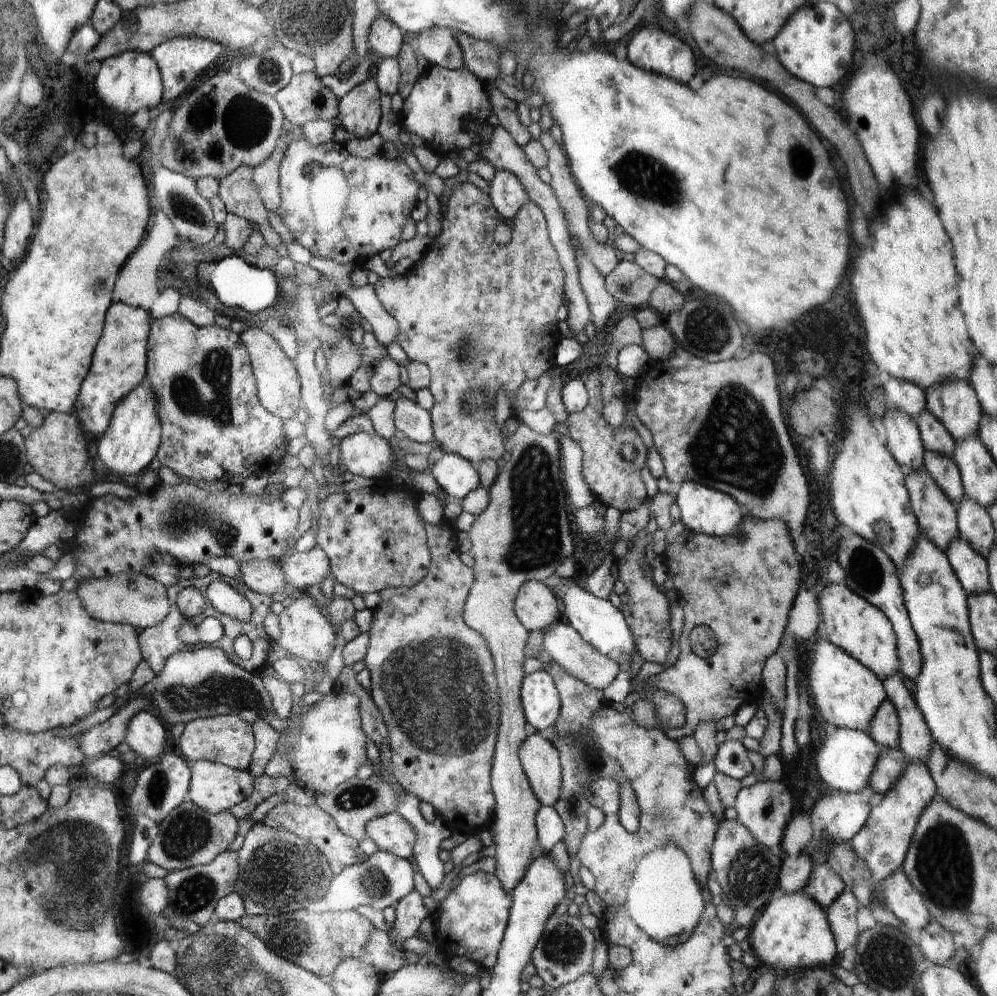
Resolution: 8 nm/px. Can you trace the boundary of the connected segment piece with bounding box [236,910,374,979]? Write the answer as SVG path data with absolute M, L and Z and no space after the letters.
M298 910L276 918L245 914L236 922L256 933L278 956L326 979L344 959L368 960L367 944L374 930L374 926L356 912L308 914L306 910Z

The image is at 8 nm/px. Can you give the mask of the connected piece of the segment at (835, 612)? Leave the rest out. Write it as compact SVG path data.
M828 583L818 598L823 637L860 661L881 681L899 672L897 634L888 617L846 586Z

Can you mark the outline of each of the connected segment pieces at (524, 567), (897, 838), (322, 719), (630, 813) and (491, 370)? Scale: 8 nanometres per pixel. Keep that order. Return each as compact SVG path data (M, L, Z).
M518 420L518 429L511 437L514 448L510 460L499 469L489 491L490 504L484 512L475 516L469 530L471 548L469 554L474 558L472 583L464 608L464 622L479 632L487 642L495 664L495 675L499 686L499 729L497 743L493 756L491 770L491 787L495 796L495 810L489 828L493 832L494 852L496 855L494 874L500 880L502 888L510 893L523 878L531 860L536 856L539 847L537 826L535 818L540 810L541 802L531 789L526 773L522 768L518 751L526 732L526 717L521 703L521 684L525 677L524 666L525 644L529 637L527 628L518 620L515 613L515 598L520 586L526 581L545 582L555 574L556 568L566 558L573 557L574 538L570 533L570 520L566 511L567 491L564 480L560 478L561 454L558 435L554 432L548 434L536 432L526 423Z
M908 761L907 767L895 787L878 806L871 808L866 824L852 838L850 842L852 850L856 853L857 858L863 861L871 882L877 887L902 868L917 820L933 801L932 798L936 792L937 786L926 764Z
M334 683L334 688L322 699L315 702L315 706L305 711L301 716L301 732L297 736L297 743L293 748L293 774L299 785L311 788L315 794L322 794L334 790L339 784L356 777L356 772L362 764L369 762L366 757L366 733L361 725L359 711L360 699L357 694L345 693Z
M551 662L546 668L554 679L558 695L561 700L560 718L554 724L553 745L559 752L561 764L561 789L559 797L552 806L563 820L565 826L564 842L571 858L576 856L578 847L587 830L587 810L591 807L585 785L590 784L596 776L600 778L615 778L621 786L621 796L624 801L623 818L628 832L637 833L640 828L639 816L641 810L637 803L635 792L631 784L624 778L620 764L608 756L595 741L595 736L590 726L595 710L607 703L603 690L598 690L583 680L566 672L558 663Z
M452 183L447 193L447 204L442 211L440 224L442 227L442 248L436 246L434 252L432 247L424 253L423 260L420 266L412 266L409 272L400 275L396 278L383 278L379 279L373 284L376 296L379 298L380 304L386 309L388 314L391 314L398 323L399 333L397 334L397 343L400 344L402 350L406 352L410 361L418 361L419 363L428 366L431 381L428 386L432 396L434 397L433 407L429 410L431 414L432 432L434 435L433 440L437 442L439 448L444 453L456 453L462 458L465 458L476 469L477 466L486 459L497 461L506 452L504 449L505 439L501 436L501 431L498 424L486 413L480 415L468 415L463 412L463 400L468 391L472 389L480 389L483 393L490 396L493 406L495 408L495 396L497 391L502 388L508 393L511 406L515 403L516 391L525 380L532 380L538 378L543 372L550 368L554 368L555 364L555 346L559 338L559 329L556 319L556 311L564 304L564 275L562 265L559 263L558 255L554 246L549 239L549 232L547 229L547 222L542 212L542 209L532 200L528 199L523 207L517 212L516 227L511 232L511 240L508 244L499 245L494 241L492 230L502 223L504 220L498 214L495 206L492 204L490 195L479 190L473 183Z

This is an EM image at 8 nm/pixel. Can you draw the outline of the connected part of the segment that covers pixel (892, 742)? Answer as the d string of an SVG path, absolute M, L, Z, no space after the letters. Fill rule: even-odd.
M890 699L881 702L870 728L869 735L881 748L896 749L899 744L899 718Z

